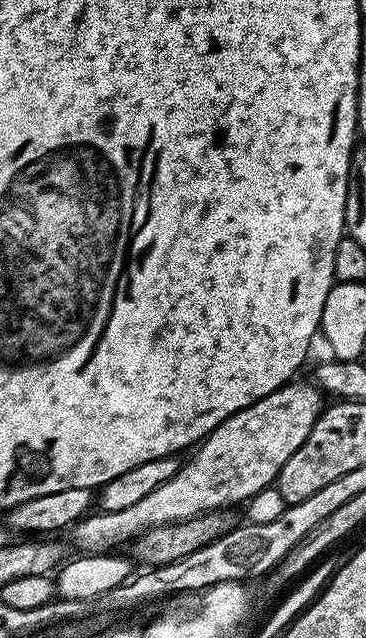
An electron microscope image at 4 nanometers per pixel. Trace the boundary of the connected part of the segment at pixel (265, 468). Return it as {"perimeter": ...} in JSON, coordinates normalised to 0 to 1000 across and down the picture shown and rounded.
{"perimeter":[[[806,594],[790,603],[770,603],[743,613],[743,619],[721,619],[721,625],[612,657],[612,663],[590,668],[516,712],[522,716],[489,727],[481,745],[470,745],[459,757],[437,757],[426,770],[380,782],[366,793],[292,804],[257,801],[208,818],[186,835],[194,851],[213,859],[205,862],[227,868],[306,864],[322,857],[317,854],[358,850],[410,829],[557,810],[607,801],[596,798],[615,792],[658,793],[713,766],[740,765],[776,726],[833,697],[885,639],[880,611],[836,597]]]}

